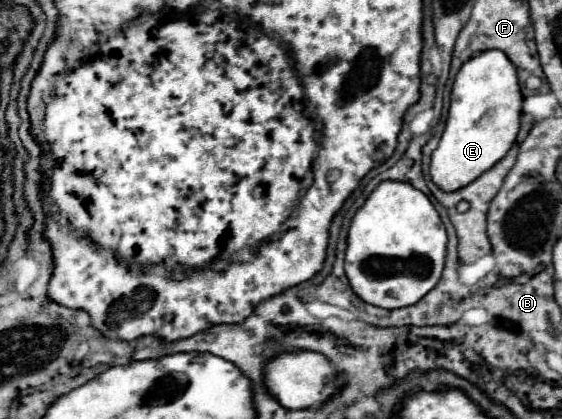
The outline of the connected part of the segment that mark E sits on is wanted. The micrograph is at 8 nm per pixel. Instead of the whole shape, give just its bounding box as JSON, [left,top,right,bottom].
[429,51,521,191]

